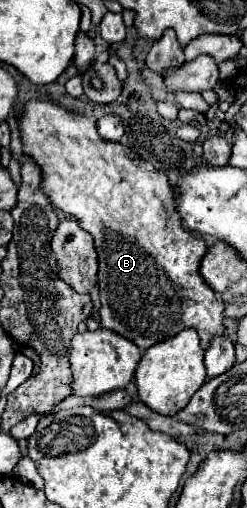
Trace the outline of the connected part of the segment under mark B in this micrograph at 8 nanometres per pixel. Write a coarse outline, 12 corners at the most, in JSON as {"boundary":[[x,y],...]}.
{"boundary":[[52,101],[18,113],[54,207],[94,235],[100,325],[140,351],[224,303],[168,177]]}

